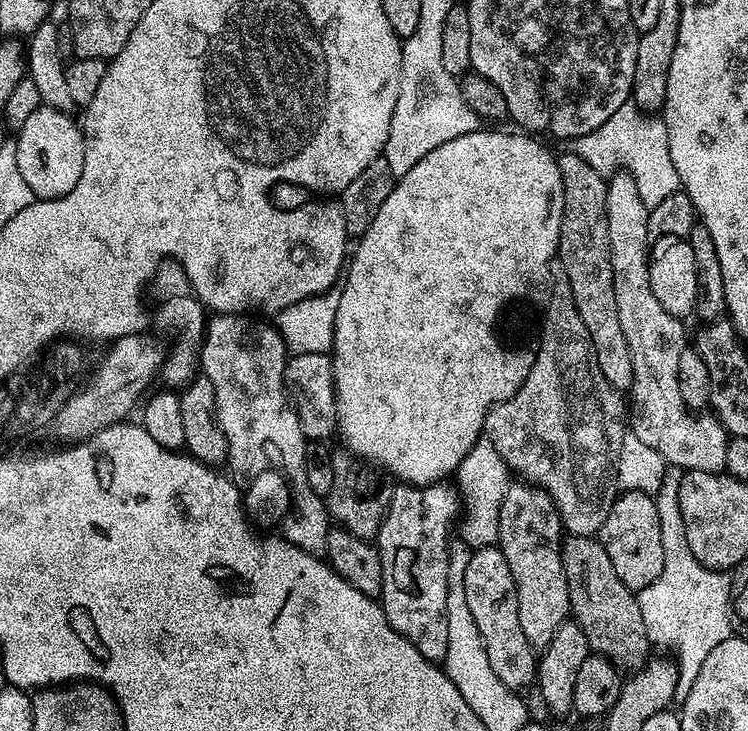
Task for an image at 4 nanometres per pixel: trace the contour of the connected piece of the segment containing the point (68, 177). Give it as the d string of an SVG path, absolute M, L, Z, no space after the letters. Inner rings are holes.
M41 106L37 112L30 114L26 126L18 129L18 138L14 143L18 154L18 167L22 170L22 178L26 181L36 200L57 200L74 186L78 186L78 178L82 178L82 162L84 161L84 129L66 112L59 112L47 106Z

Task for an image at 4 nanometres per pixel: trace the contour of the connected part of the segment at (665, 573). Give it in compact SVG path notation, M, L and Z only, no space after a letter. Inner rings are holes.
M665 467L662 486L654 493L654 499L658 506L658 526L662 526L662 574L646 586L646 590L638 593L636 601L642 610L642 622L646 622L646 634L649 645L660 648L669 648L673 652L676 665L677 682L676 695L683 698L690 694L690 686L694 686L694 678L698 678L698 670L702 670L702 662L710 655L710 650L718 646L718 642L726 642L726 638L732 635L730 626L730 582L728 576L722 572L715 572L713 568L702 566L698 558L694 558L690 550L690 542L686 542L686 526L682 522L682 510L678 506L678 486L682 482L685 469Z

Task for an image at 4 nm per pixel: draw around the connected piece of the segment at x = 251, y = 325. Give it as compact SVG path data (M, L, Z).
M248 314L213 315L207 321L204 342L200 346L198 368L202 375L210 378L210 382L214 382L216 387L216 417L222 434L226 434L228 443L226 468L229 468L227 471L237 481L243 480L243 482L250 476L248 460L252 464L258 464L256 466L268 465L280 472L291 488L291 511L282 521L283 539L289 544L306 550L311 556L323 557L328 551L330 517L325 497L314 494L314 490L310 490L310 482L306 482L304 431L284 386L284 366L289 351L277 327L271 323L263 324L260 320L251 320L252 318Z

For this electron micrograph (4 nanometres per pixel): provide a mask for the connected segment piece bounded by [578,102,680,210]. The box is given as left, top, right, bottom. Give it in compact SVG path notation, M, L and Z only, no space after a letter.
M635 103L618 106L618 110L598 126L598 130L580 137L578 151L605 178L621 170L628 172L630 178L634 178L634 186L638 186L642 202L650 210L680 188L678 170L674 170L674 162L670 158L670 142L663 119L641 112Z

